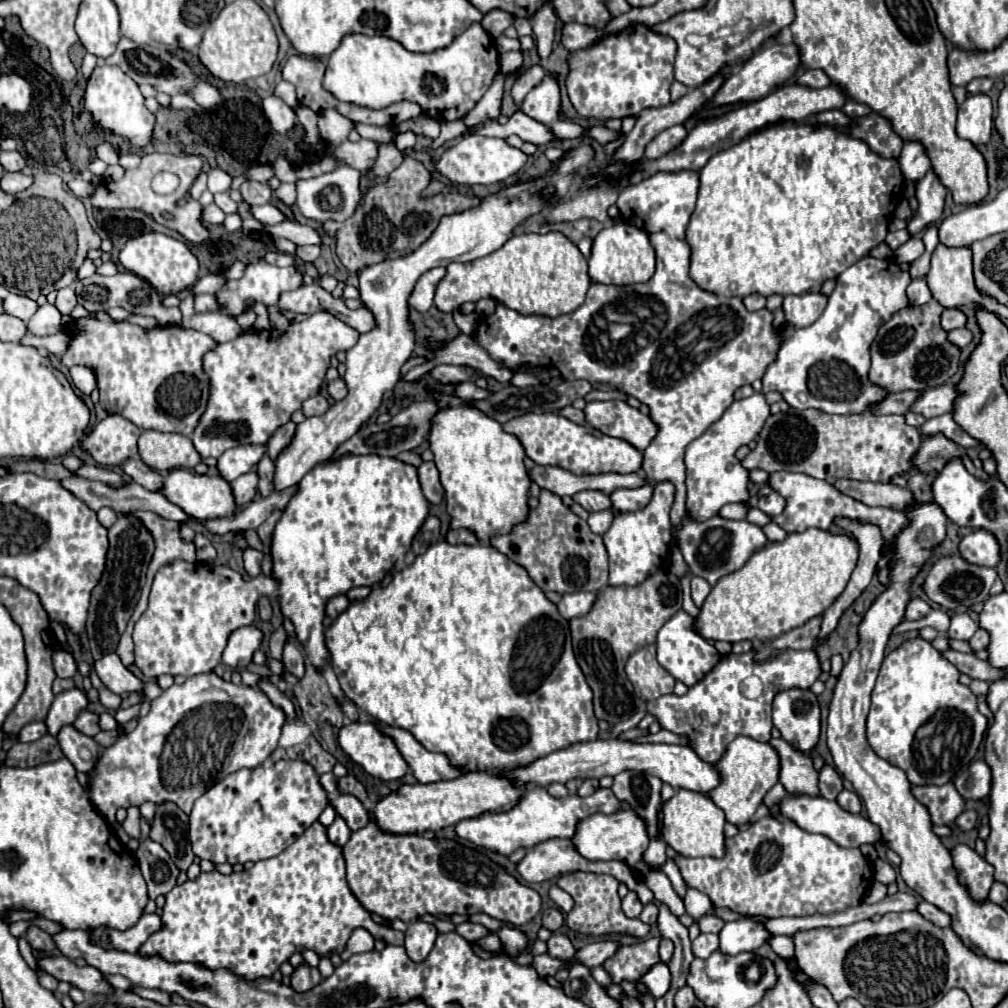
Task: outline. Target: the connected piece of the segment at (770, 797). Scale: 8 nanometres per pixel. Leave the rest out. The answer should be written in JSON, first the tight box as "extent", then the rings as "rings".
{"extent":[765,784,787,808],"rings":[[[775,784],[769,792],[767,792],[767,796],[765,796],[765,806],[767,808],[771,808],[771,806],[775,806],[775,804],[779,804],[783,798],[787,796],[787,792],[785,792],[785,788],[781,786],[781,784]]]}

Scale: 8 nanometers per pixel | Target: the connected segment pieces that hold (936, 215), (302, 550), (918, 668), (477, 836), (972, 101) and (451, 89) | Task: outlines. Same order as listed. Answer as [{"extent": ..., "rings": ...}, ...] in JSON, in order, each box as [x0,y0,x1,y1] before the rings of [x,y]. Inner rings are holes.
[{"extent":[907,170,947,236],"rings":[[[929,170],[929,172],[925,174],[925,178],[917,182],[915,196],[917,196],[919,208],[915,210],[913,218],[911,218],[909,224],[907,224],[911,236],[919,234],[919,232],[921,232],[923,228],[927,228],[929,224],[941,220],[945,194],[947,194],[947,190],[945,190],[945,186],[939,182],[939,178],[935,176],[933,170]]]},{"extent":[271,454,429,668],"rings":[[[345,454],[337,460],[319,462],[303,476],[297,484],[297,494],[291,496],[273,530],[271,576],[277,580],[281,612],[293,622],[297,640],[303,644],[303,654],[313,666],[323,668],[323,664],[329,662],[323,638],[327,600],[337,594],[347,594],[355,586],[373,586],[381,582],[385,572],[389,572],[395,562],[405,558],[413,536],[423,526],[427,514],[429,502],[421,492],[417,468],[397,458],[379,458],[379,454]]]},{"extent":[867,638,987,786],"rings":[[[913,638],[903,642],[889,656],[885,656],[881,672],[877,676],[877,684],[871,694],[871,710],[867,716],[867,738],[873,752],[879,758],[891,762],[893,766],[899,766],[907,774],[911,786],[925,786],[925,784],[943,786],[951,782],[957,772],[965,770],[973,762],[973,756],[977,754],[985,730],[987,730],[987,718],[979,714],[977,698],[967,686],[959,684],[957,668],[951,662],[947,662],[929,642]],[[931,720],[935,720],[933,736],[921,738],[919,728],[927,726],[927,722]]]},{"extent":[455,786,621,856],"rings":[[[535,786],[527,790],[521,798],[521,802],[511,808],[509,812],[497,812],[497,814],[481,814],[479,818],[463,820],[455,826],[455,832],[459,838],[465,838],[477,846],[483,846],[485,850],[509,856],[515,852],[519,846],[521,848],[533,848],[539,842],[551,840],[551,838],[571,838],[575,832],[575,826],[579,820],[603,812],[603,814],[613,814],[619,810],[621,802],[615,798],[615,794],[609,788],[599,788],[587,798],[581,796],[565,796],[565,798],[553,798],[545,788]]]},{"extent":[957,94,993,146],"rings":[[[969,94],[959,106],[957,134],[975,146],[989,142],[993,132],[993,104],[987,94]]]},{"extent":[323,24,499,120],"rings":[[[471,24],[455,42],[447,48],[435,52],[409,52],[399,42],[387,36],[365,36],[365,34],[347,34],[339,48],[329,56],[323,88],[331,92],[337,100],[365,106],[365,108],[387,108],[395,102],[409,100],[421,106],[423,114],[429,118],[441,120],[459,120],[463,118],[487,92],[493,76],[499,72],[499,54],[491,36],[481,28],[481,24]]]}]

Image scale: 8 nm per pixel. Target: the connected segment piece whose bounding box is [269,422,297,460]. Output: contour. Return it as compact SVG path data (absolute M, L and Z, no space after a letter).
M287 422L287 426L279 426L279 430L275 430L275 434L271 436L271 442L269 442L269 458L277 458L279 452L291 442L293 434L295 434L295 422Z

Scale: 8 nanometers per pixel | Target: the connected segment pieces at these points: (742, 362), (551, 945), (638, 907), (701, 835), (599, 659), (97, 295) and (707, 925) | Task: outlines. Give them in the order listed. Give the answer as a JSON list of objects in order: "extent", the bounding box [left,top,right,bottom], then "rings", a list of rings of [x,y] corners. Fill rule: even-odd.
[{"extent":[471,232,781,526],"rings":[[[659,232],[659,234],[649,234],[649,238],[651,238],[651,246],[653,246],[653,250],[655,250],[655,256],[657,256],[657,270],[655,270],[655,274],[647,280],[647,282],[641,282],[641,284],[627,284],[627,286],[603,286],[603,284],[591,284],[591,288],[589,288],[589,292],[587,292],[587,298],[585,298],[585,302],[575,310],[575,312],[571,312],[571,314],[563,314],[563,316],[557,316],[557,318],[549,318],[549,316],[539,316],[539,314],[529,314],[529,316],[523,316],[521,312],[517,312],[517,310],[511,310],[511,308],[507,308],[507,306],[503,306],[503,304],[497,304],[497,308],[495,308],[495,312],[491,314],[491,316],[487,316],[485,320],[479,320],[479,324],[477,324],[477,330],[471,334],[471,338],[481,346],[481,348],[485,348],[487,350],[487,354],[497,362],[497,364],[501,364],[501,366],[505,366],[505,368],[509,368],[509,370],[517,370],[517,368],[521,368],[521,364],[529,364],[529,366],[539,366],[539,368],[557,368],[557,370],[561,370],[561,374],[563,374],[563,378],[565,380],[579,380],[579,378],[583,378],[583,380],[587,380],[587,382],[591,382],[591,386],[595,388],[595,390],[621,390],[621,392],[625,392],[625,394],[629,394],[629,396],[635,396],[637,400],[641,400],[643,404],[647,404],[649,408],[651,408],[651,420],[657,424],[657,436],[651,440],[651,444],[643,450],[643,470],[645,470],[645,476],[649,478],[649,480],[653,480],[653,482],[671,482],[671,484],[675,484],[675,502],[673,502],[673,508],[671,508],[671,524],[673,526],[679,526],[681,524],[681,520],[683,520],[683,512],[685,512],[685,500],[687,500],[687,494],[685,494],[685,466],[683,466],[683,456],[685,456],[685,448],[687,448],[687,444],[689,442],[693,442],[695,438],[699,438],[699,434],[703,434],[703,430],[707,430],[707,426],[711,426],[711,422],[717,422],[721,416],[723,416],[723,412],[727,410],[727,406],[733,402],[733,394],[735,394],[735,390],[737,388],[741,388],[741,386],[745,386],[745,384],[751,384],[753,380],[757,380],[757,378],[761,378],[763,374],[765,374],[765,370],[767,370],[767,366],[775,360],[775,356],[777,356],[777,350],[779,350],[779,346],[781,346],[781,338],[775,334],[775,328],[773,328],[773,314],[769,312],[769,310],[759,310],[759,312],[749,312],[745,306],[743,306],[743,300],[741,298],[735,298],[735,296],[731,296],[731,298],[719,298],[719,296],[715,296],[715,294],[711,294],[711,292],[705,292],[705,290],[701,290],[691,278],[689,278],[689,256],[691,256],[691,248],[689,248],[689,244],[685,242],[685,240],[679,240],[679,238],[671,238],[669,234],[663,234],[663,232]],[[615,322],[619,322],[619,324],[623,324],[623,326],[627,326],[629,330],[627,330],[627,334],[619,340],[619,344],[617,344],[617,348],[611,348],[611,342],[609,342],[609,338],[607,338],[607,328],[611,326],[611,324],[615,324]]]},{"extent":[547,932,575,960],"rings":[[[553,932],[551,938],[547,940],[547,954],[549,956],[557,956],[561,960],[571,960],[575,954],[575,948],[571,944],[571,940],[561,934],[561,932]]]},{"extent":[621,890,643,918],"rings":[[[629,890],[629,894],[623,898],[621,908],[623,908],[623,912],[627,914],[627,918],[637,918],[637,916],[641,914],[641,910],[643,910],[643,904],[639,902],[637,894],[635,894],[633,890]]]},{"extent":[663,790,725,858],"rings":[[[677,790],[673,798],[663,804],[663,840],[679,854],[687,858],[701,858],[713,856],[721,858],[725,854],[725,814],[717,808],[707,794],[691,792],[691,790]]]},{"extent":[569,568,681,726],"rings":[[[667,568],[655,570],[647,582],[639,586],[605,586],[595,596],[595,606],[581,616],[569,620],[575,658],[593,690],[595,716],[615,726],[637,712],[637,698],[625,676],[627,658],[639,648],[653,644],[659,628],[681,610],[681,582]]]},{"extent":[77,272,181,326],"rings":[[[119,272],[115,276],[101,276],[95,274],[85,280],[77,280],[77,302],[85,310],[107,310],[113,306],[121,306],[133,314],[143,314],[143,316],[155,316],[159,320],[159,326],[179,326],[181,324],[181,310],[179,308],[165,308],[159,300],[157,290],[143,278],[139,278],[133,272]]]},{"extent":[699,914,725,934],"rings":[[[707,914],[707,916],[703,916],[699,920],[699,930],[701,932],[713,932],[713,934],[717,934],[717,932],[721,932],[723,926],[725,926],[725,922],[719,916],[715,916],[715,914]]]}]

